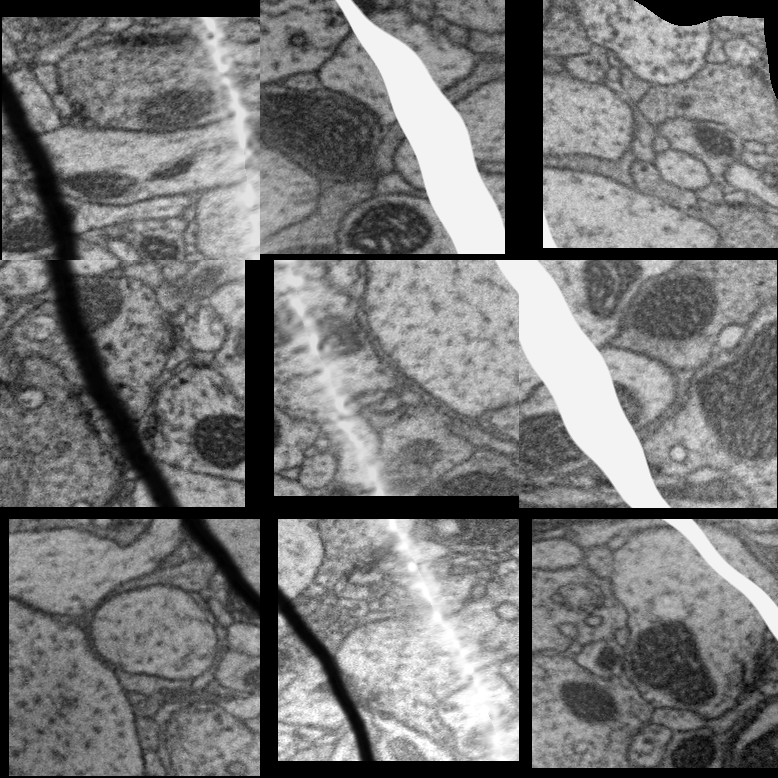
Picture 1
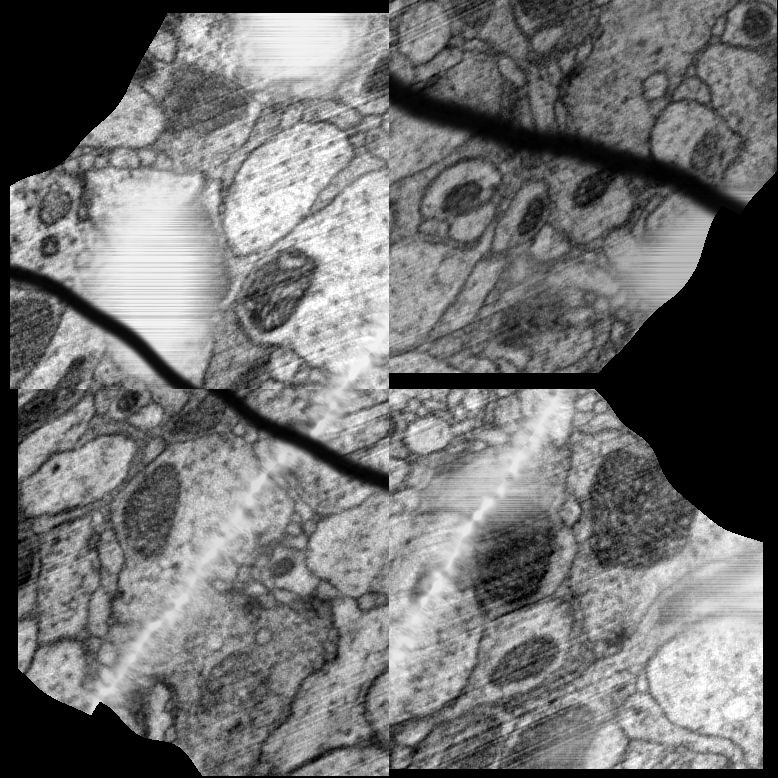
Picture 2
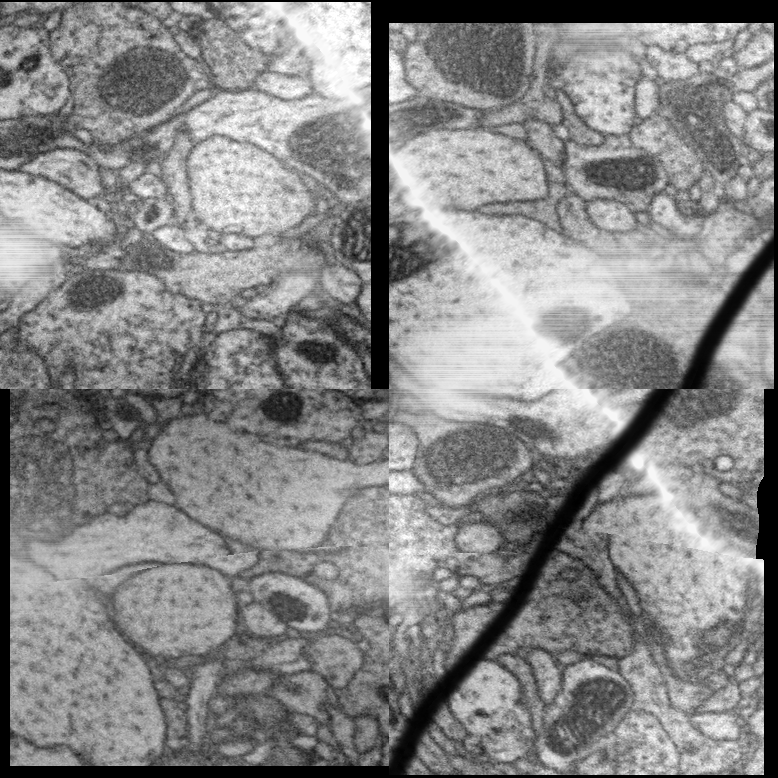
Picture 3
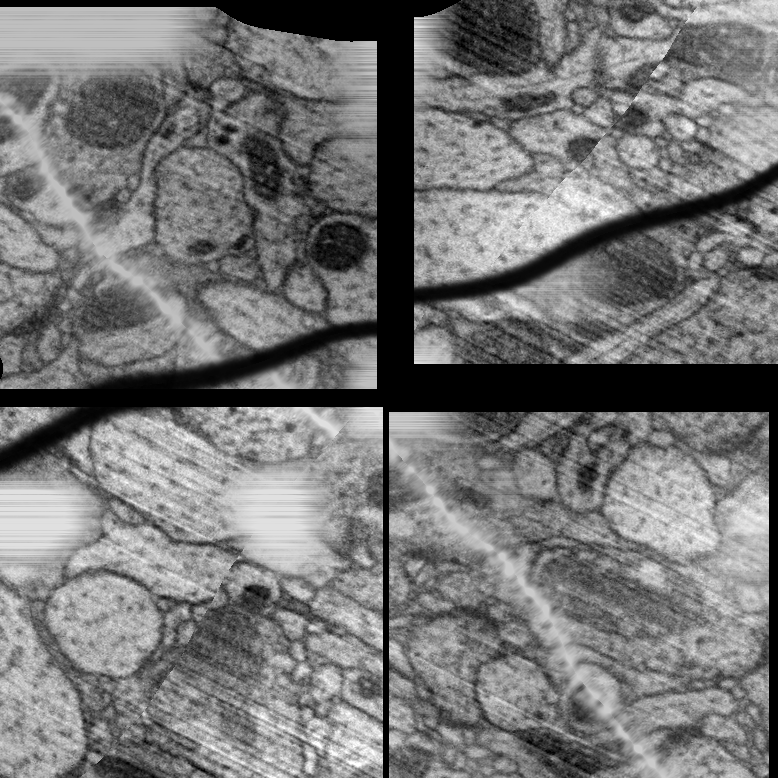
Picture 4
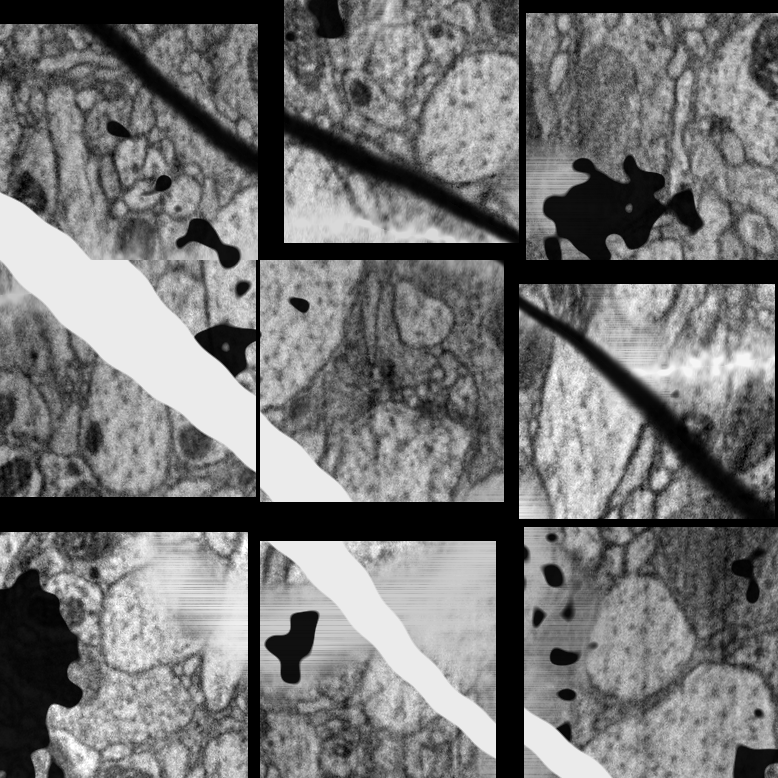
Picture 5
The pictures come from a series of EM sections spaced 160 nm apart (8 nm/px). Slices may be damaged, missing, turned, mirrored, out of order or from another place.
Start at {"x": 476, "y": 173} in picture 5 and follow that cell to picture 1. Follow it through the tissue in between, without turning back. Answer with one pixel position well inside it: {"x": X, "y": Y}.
{"x": 699, "y": 616}

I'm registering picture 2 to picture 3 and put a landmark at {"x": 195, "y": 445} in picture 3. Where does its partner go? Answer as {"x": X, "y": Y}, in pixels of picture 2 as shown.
{"x": 328, "y": 544}

